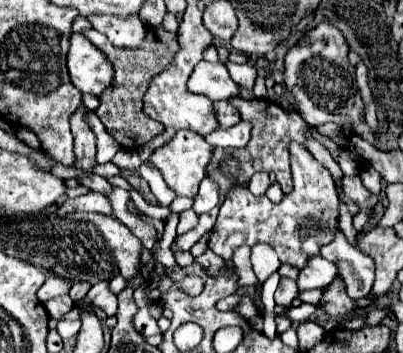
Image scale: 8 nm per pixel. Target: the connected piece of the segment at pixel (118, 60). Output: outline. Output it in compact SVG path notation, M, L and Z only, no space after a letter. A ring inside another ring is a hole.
M161 25L151 27L147 41L139 47L139 49L115 49L107 37L103 37L103 33L95 31L95 29L85 29L83 35L99 49L107 55L107 59L111 61L115 73L113 73L113 81L111 85L99 95L99 107L97 107L97 115L101 119L101 123L105 125L107 133L125 149L139 149L145 143L149 143L155 135L163 133L163 125L159 121L153 121L151 117L147 117L143 113L143 95L151 83L151 79L159 73L163 73L163 69L167 69L167 65L173 61L173 57L179 51L179 41L177 41L177 33L169 33L165 31Z

